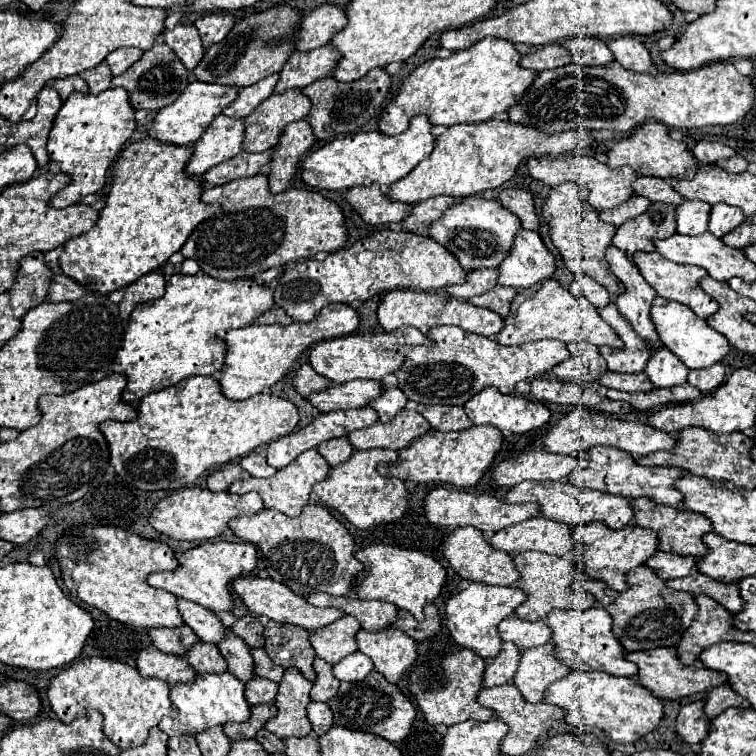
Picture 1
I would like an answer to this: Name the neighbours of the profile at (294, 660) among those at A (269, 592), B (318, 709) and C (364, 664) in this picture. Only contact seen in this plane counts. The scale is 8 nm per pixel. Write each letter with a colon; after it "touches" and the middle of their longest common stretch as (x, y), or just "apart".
A: touches (289, 623)
B: apart
C: apart

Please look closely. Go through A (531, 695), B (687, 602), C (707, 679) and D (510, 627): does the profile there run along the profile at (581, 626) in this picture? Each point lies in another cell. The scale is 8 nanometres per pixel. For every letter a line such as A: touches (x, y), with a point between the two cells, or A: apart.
A: touches (560, 659)
B: touches (613, 627)
C: touches (634, 663)
D: touches (550, 629)

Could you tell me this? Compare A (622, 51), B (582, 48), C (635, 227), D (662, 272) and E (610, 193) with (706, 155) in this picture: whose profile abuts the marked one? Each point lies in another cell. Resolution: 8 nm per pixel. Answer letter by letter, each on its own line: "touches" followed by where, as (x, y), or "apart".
A: apart
B: apart
C: apart
D: apart
E: apart

